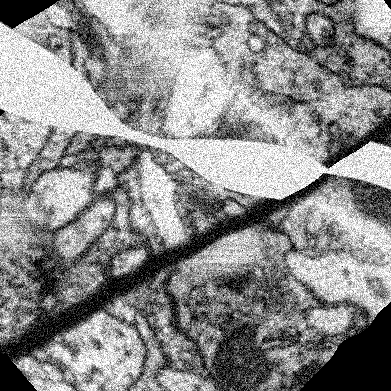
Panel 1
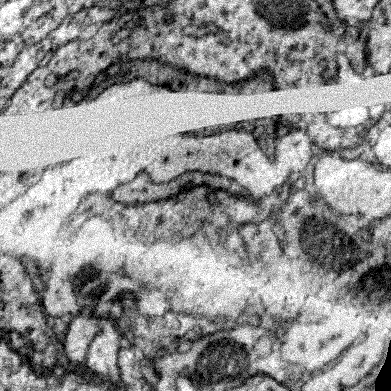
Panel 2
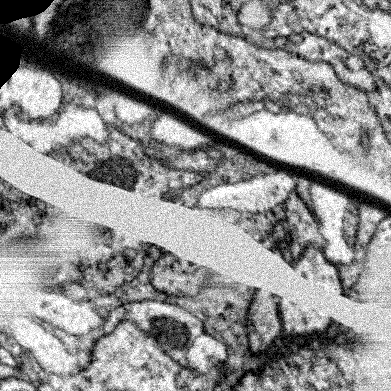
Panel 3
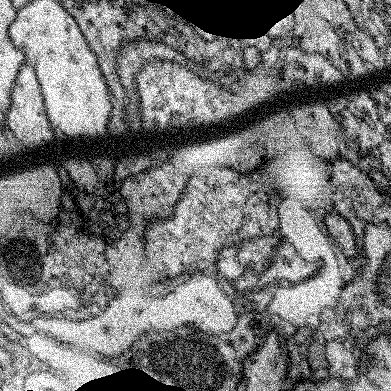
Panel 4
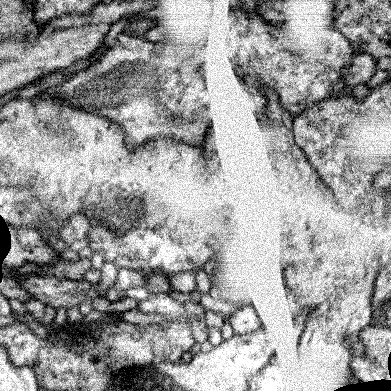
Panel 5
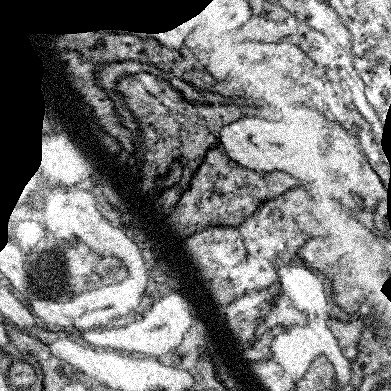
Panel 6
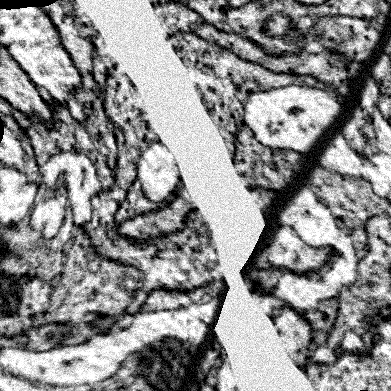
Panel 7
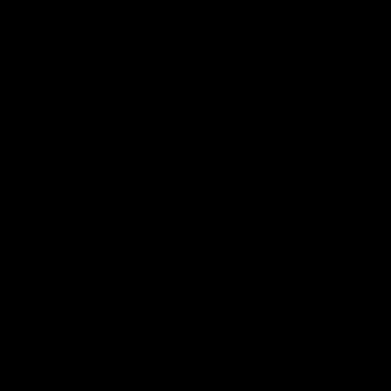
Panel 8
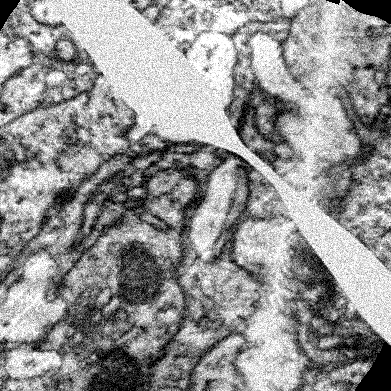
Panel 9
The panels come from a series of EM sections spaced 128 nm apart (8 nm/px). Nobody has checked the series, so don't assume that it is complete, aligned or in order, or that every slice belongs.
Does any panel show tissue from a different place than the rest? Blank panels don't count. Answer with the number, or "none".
5

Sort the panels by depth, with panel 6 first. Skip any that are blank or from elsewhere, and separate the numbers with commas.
6, 4, 7, 2, 3, 1, 9

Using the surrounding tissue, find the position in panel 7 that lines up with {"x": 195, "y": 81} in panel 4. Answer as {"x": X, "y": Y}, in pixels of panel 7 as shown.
{"x": 214, "y": 52}

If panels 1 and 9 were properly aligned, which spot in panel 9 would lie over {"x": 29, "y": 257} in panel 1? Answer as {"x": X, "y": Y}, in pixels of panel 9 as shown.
{"x": 378, "y": 192}

